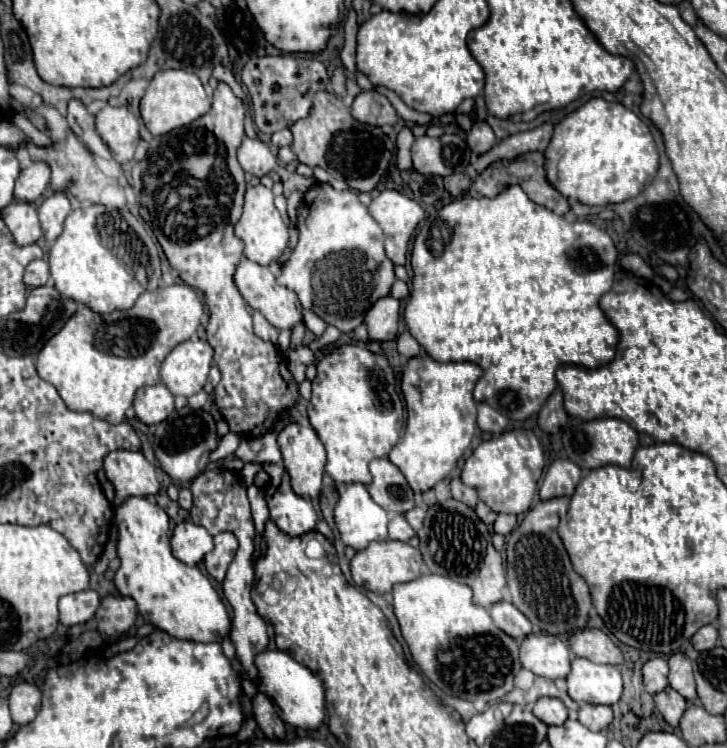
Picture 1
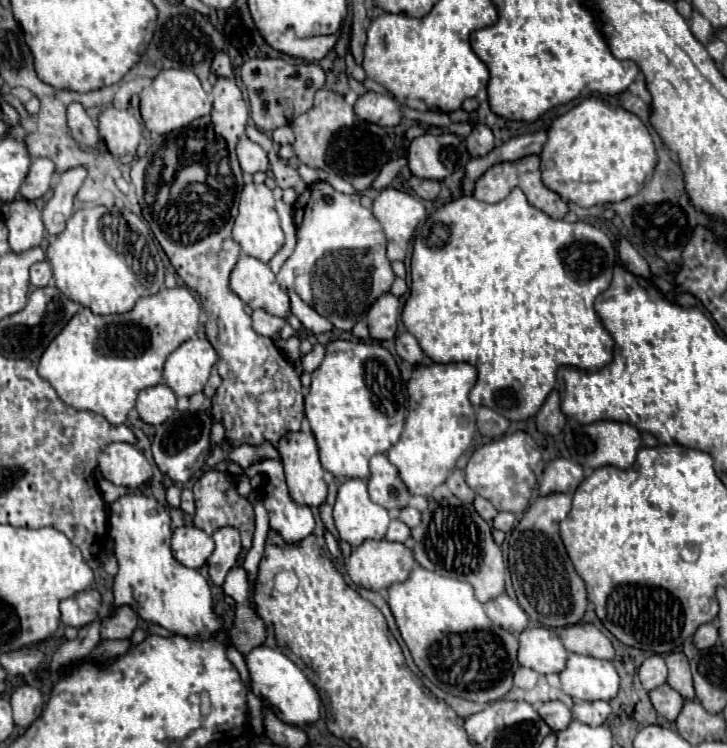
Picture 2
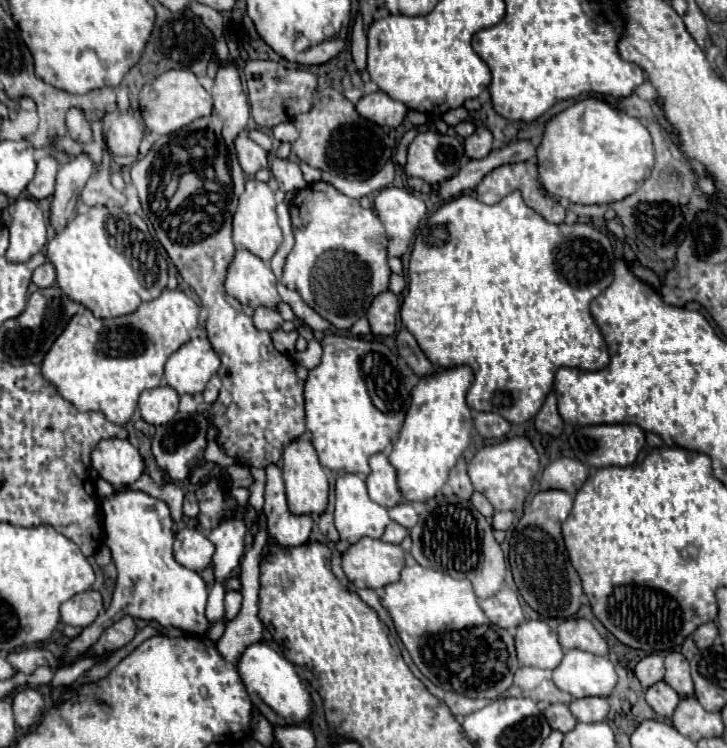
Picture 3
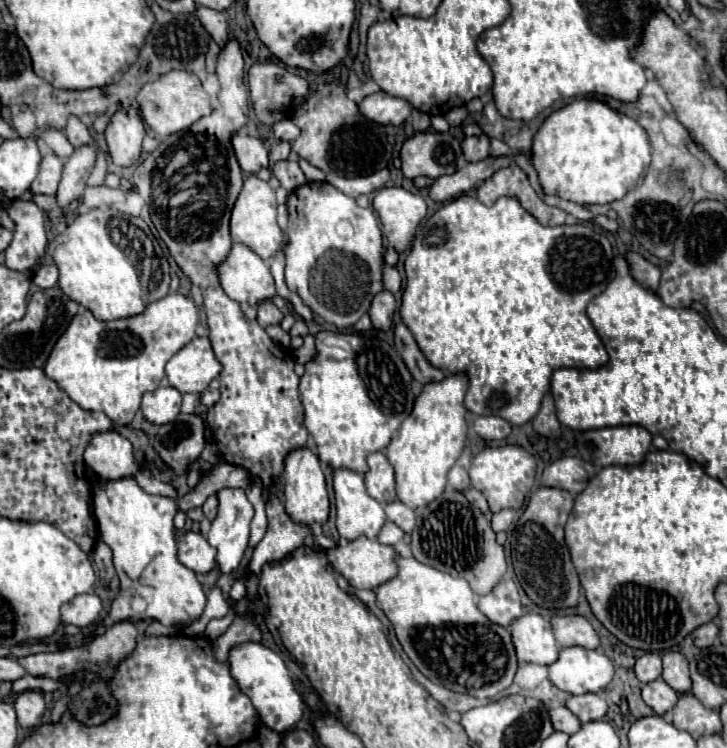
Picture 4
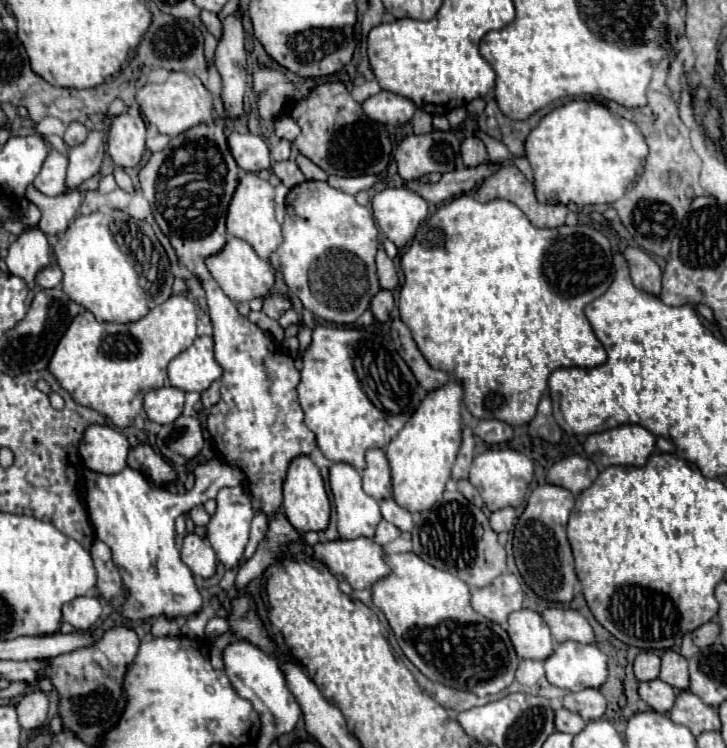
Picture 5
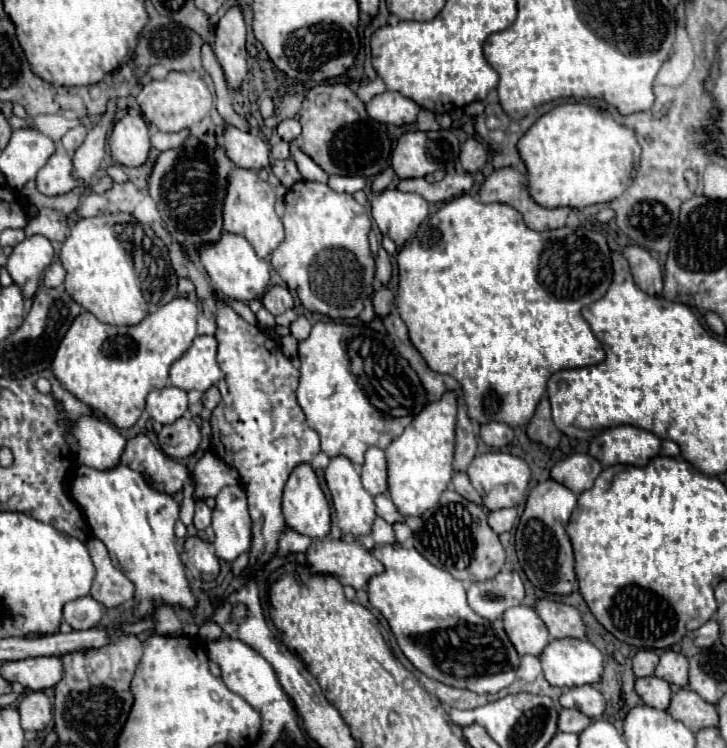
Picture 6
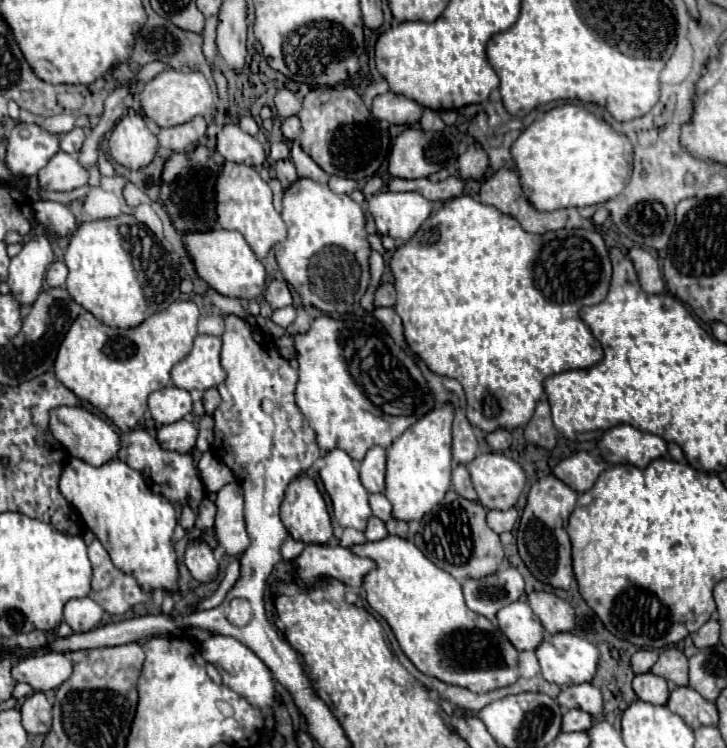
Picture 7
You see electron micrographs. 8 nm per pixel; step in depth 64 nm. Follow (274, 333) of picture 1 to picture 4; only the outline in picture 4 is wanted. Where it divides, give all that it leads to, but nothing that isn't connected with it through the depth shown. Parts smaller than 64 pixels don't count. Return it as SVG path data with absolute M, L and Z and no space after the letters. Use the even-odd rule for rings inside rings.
M266 300L258 306L258 316L256 316L256 322L262 326L262 328L268 328L268 326L274 326L274 324L280 324L284 318L284 314L274 306L274 302Z

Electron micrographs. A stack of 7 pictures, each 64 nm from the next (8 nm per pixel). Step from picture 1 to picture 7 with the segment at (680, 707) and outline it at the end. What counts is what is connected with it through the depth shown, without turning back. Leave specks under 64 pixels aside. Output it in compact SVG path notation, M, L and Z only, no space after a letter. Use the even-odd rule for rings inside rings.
M638 674L634 676L634 692L638 694L638 698L642 702L648 702L648 704L654 704L654 706L664 706L668 702L668 696L670 696L670 690L668 690L668 684L664 678L660 676L654 676L654 674Z

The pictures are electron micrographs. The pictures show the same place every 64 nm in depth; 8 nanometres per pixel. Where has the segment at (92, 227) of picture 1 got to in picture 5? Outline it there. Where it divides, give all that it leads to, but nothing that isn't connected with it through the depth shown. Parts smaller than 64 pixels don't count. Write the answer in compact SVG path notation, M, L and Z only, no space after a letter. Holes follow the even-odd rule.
M92 212L78 216L54 244L54 256L62 270L62 288L76 304L90 310L100 322L134 322L148 314L148 296L140 286L134 260L122 252L110 230L112 214Z

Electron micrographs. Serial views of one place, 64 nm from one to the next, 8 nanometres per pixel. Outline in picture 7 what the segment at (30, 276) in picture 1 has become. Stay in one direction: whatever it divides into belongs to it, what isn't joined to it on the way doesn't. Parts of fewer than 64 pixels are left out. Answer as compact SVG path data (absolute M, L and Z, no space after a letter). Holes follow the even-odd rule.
M54 262L48 272L46 272L46 284L48 286L64 286L66 282L66 276L68 276L68 268L64 262Z

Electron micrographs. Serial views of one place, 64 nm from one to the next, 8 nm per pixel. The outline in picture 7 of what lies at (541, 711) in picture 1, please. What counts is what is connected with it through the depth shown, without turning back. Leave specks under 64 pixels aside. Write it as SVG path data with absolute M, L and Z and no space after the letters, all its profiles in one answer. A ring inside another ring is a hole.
M566 710L562 716L562 732L586 732L592 726L592 716L584 710Z

